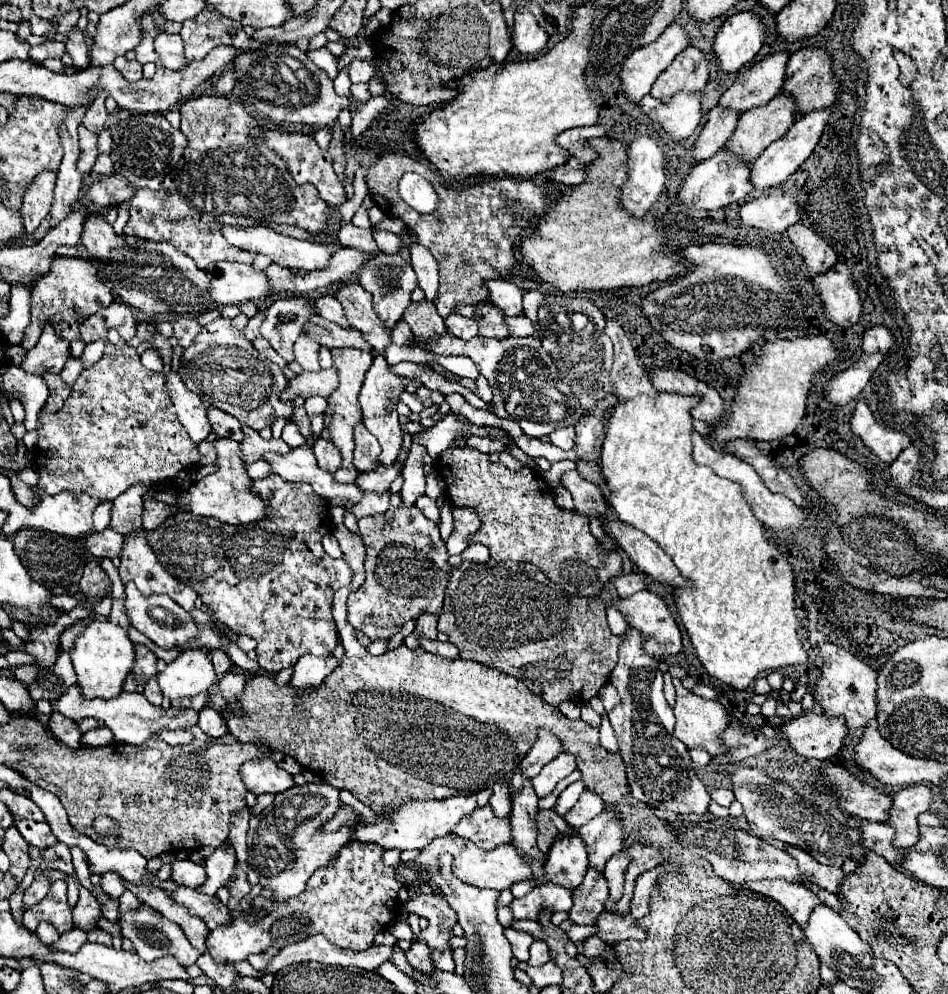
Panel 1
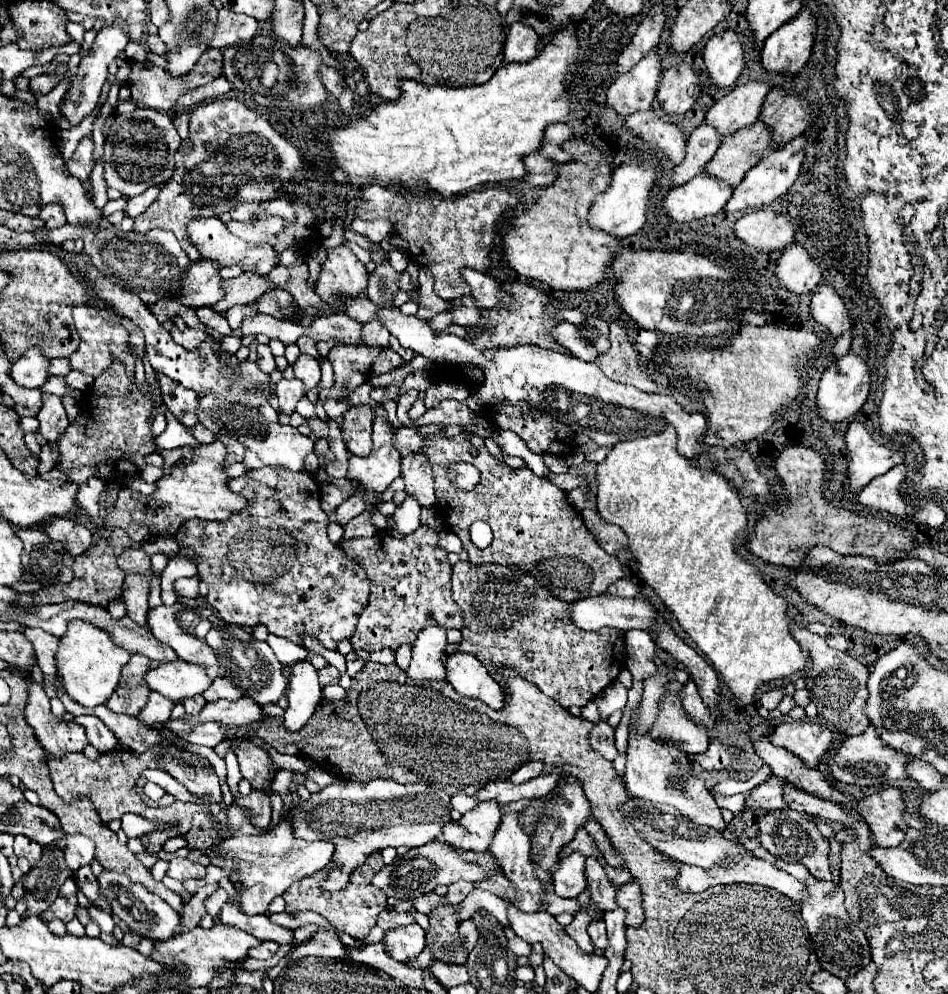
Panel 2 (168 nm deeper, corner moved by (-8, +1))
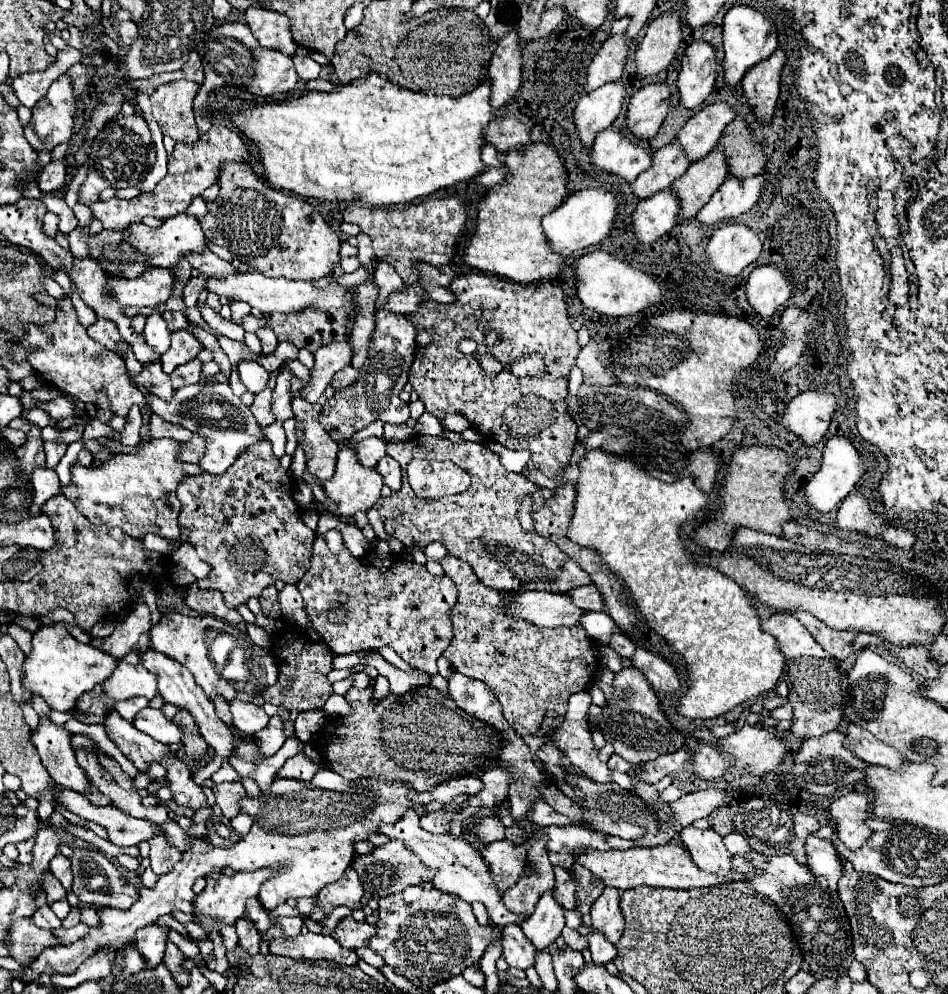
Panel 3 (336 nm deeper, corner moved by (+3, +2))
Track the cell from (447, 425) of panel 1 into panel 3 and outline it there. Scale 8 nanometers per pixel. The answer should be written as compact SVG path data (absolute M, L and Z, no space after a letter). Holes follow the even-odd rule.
M371 436L371 438L357 442L355 448L357 448L357 456L361 458L361 462L365 462L365 466L375 466L385 456L387 440Z

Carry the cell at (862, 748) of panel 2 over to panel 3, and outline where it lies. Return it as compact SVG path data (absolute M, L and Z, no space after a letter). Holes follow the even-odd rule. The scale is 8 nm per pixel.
M833 730L819 738L809 738L801 744L793 766L793 776L801 788L813 794L829 796L839 786L855 786L857 782L865 780L865 770L869 764L855 758L855 754L843 746L843 740L845 740L845 732Z

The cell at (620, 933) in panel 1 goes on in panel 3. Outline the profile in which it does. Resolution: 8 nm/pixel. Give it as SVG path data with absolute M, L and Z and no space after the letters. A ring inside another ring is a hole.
M563 928L563 932L561 932L561 936L563 936L563 940L567 942L567 946L569 948L573 948L573 950L585 950L587 946L589 946L589 942L587 942L587 938L585 936L581 936L577 930L573 930L573 928Z

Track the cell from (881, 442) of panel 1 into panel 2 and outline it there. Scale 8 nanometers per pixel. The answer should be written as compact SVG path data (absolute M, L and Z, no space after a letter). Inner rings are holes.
M852 421L846 431L846 491L858 491L868 481L884 475L904 461L904 453L878 445L866 431L864 423Z

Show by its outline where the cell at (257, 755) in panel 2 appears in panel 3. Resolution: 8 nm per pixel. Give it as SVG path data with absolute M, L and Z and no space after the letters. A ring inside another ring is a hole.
M153 648L141 652L139 658L141 658L141 664L143 664L147 670L151 670L151 672L155 672L155 674L159 676L159 694L165 698L165 702L175 704L177 708L185 708L185 710L191 712L191 716L195 718L197 728L199 728L203 740L213 748L213 758L211 758L197 774L193 774L193 780L199 784L199 778L203 778L203 780L211 778L211 774L215 774L215 772L221 768L221 764L223 764L225 760L229 760L229 758L235 754L235 750L237 750L237 738L235 738L233 730L217 716L213 702L211 702L211 700L207 698L207 694L195 684L191 672L189 672L187 668L183 668L183 664L171 660L169 656L163 656L163 654L155 652Z

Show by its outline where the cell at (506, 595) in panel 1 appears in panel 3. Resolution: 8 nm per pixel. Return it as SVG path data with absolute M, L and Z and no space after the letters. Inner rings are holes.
M451 554L441 560L441 566L445 570L445 576L449 576L459 590L457 604L451 612L453 640L443 652L443 656L453 664L453 668L469 678L485 682L501 702L503 716L521 736L535 734L547 710L565 714L569 696L581 690L581 682L593 680L599 672L599 660L593 654L593 640L587 636L585 628L573 626L573 628L545 630L535 624L527 624L527 620L515 620L515 616L503 616L503 612L499 612L499 604L503 604L503 590L479 584L473 568Z

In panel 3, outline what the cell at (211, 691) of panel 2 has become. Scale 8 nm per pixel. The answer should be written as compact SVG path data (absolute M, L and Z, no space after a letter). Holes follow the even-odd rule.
M211 696L211 698L213 698L213 704L215 704L215 710L217 710L217 716L219 716L227 726L231 726L229 704L223 700L223 696Z

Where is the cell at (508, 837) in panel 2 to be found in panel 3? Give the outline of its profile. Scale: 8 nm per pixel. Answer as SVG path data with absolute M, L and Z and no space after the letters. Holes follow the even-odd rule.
M579 926L579 932L589 940L589 950L593 954L595 964L607 964L617 956L617 948L593 926Z

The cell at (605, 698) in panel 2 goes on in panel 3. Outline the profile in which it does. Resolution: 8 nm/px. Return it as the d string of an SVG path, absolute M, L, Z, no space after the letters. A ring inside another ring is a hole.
M577 692L569 698L569 710L561 728L551 734L555 745L567 754L567 760L583 770L595 782L611 782L609 768L599 760L599 750L593 744L587 726L587 712L591 706L589 692Z

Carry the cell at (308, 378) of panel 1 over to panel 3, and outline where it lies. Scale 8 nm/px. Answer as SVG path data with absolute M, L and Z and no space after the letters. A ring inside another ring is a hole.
M267 386L263 392L255 396L255 402L249 406L259 426L269 426L275 422L275 416L271 416L271 400L273 400L273 390Z

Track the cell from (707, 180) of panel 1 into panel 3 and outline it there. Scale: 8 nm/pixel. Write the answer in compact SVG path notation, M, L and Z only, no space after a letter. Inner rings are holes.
M669 188L641 200L633 214L633 228L637 238L643 244L651 244L663 234L667 234L675 224L681 222L679 208L679 198Z

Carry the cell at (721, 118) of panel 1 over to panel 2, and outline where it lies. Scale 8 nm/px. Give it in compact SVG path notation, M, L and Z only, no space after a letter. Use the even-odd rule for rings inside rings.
M702 123L692 131L692 135L686 141L686 157L680 165L672 169L670 181L674 187L690 181L692 177L700 175L704 171L704 165L714 157L716 149L720 147L722 137L718 137L716 129L710 129L710 125Z

